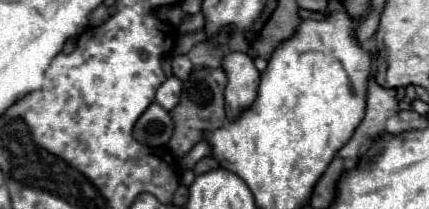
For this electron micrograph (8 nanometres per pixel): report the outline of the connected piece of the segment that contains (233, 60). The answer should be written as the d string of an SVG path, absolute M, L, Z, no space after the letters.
M231 52L223 58L221 64L227 74L225 86L225 108L229 104L229 120L235 120L243 108L253 104L259 86L259 72L251 60L251 56L243 52Z

